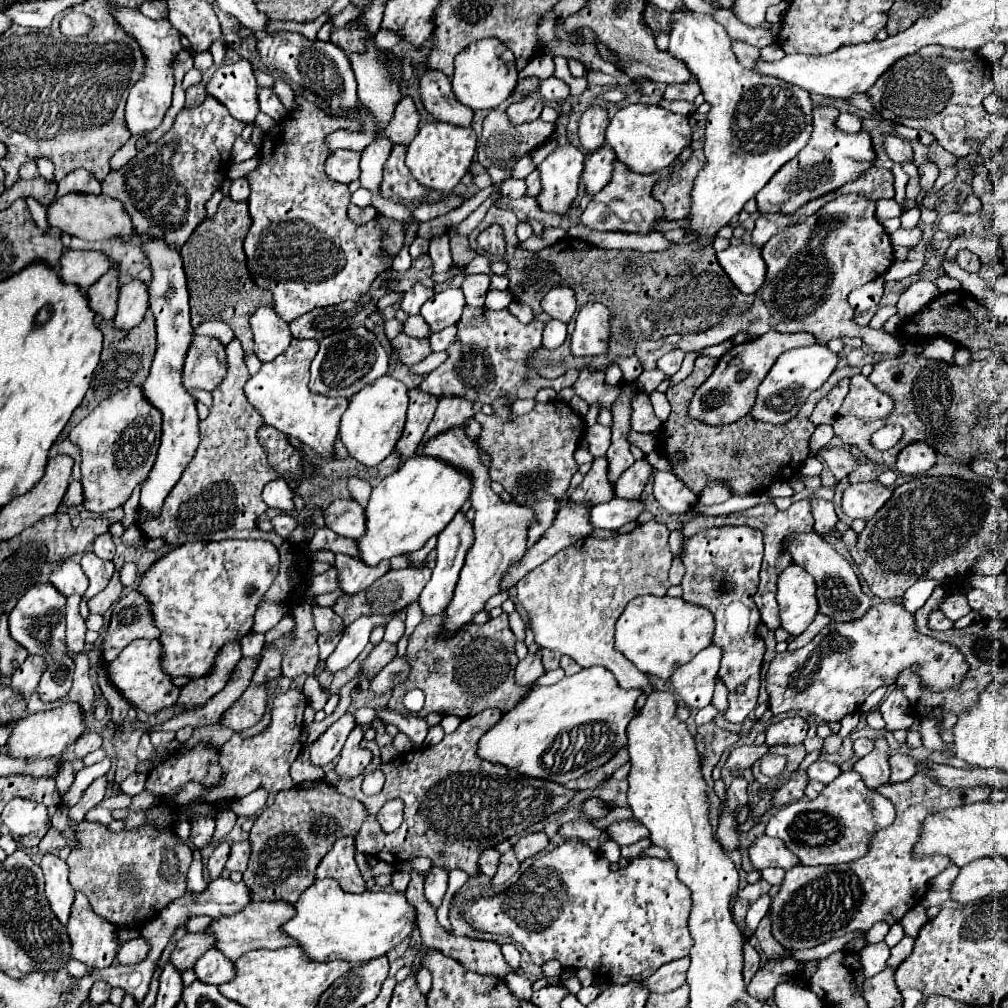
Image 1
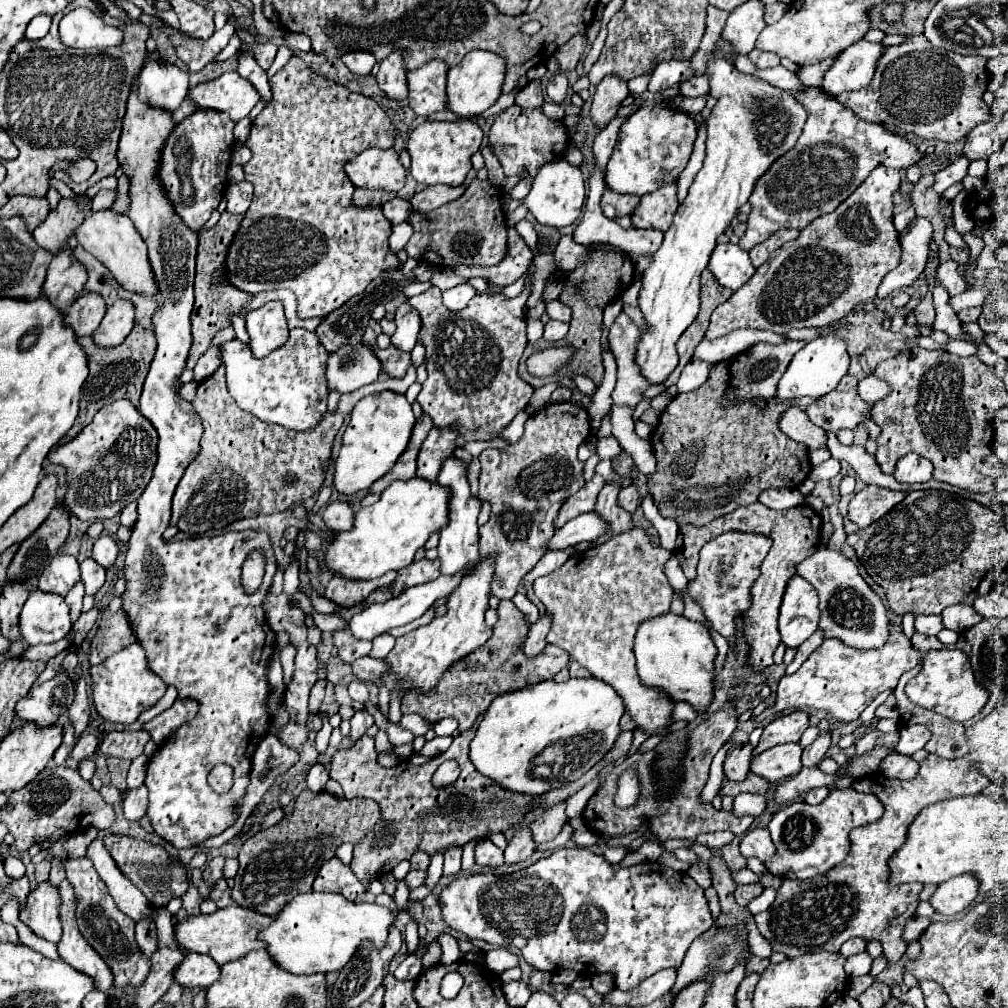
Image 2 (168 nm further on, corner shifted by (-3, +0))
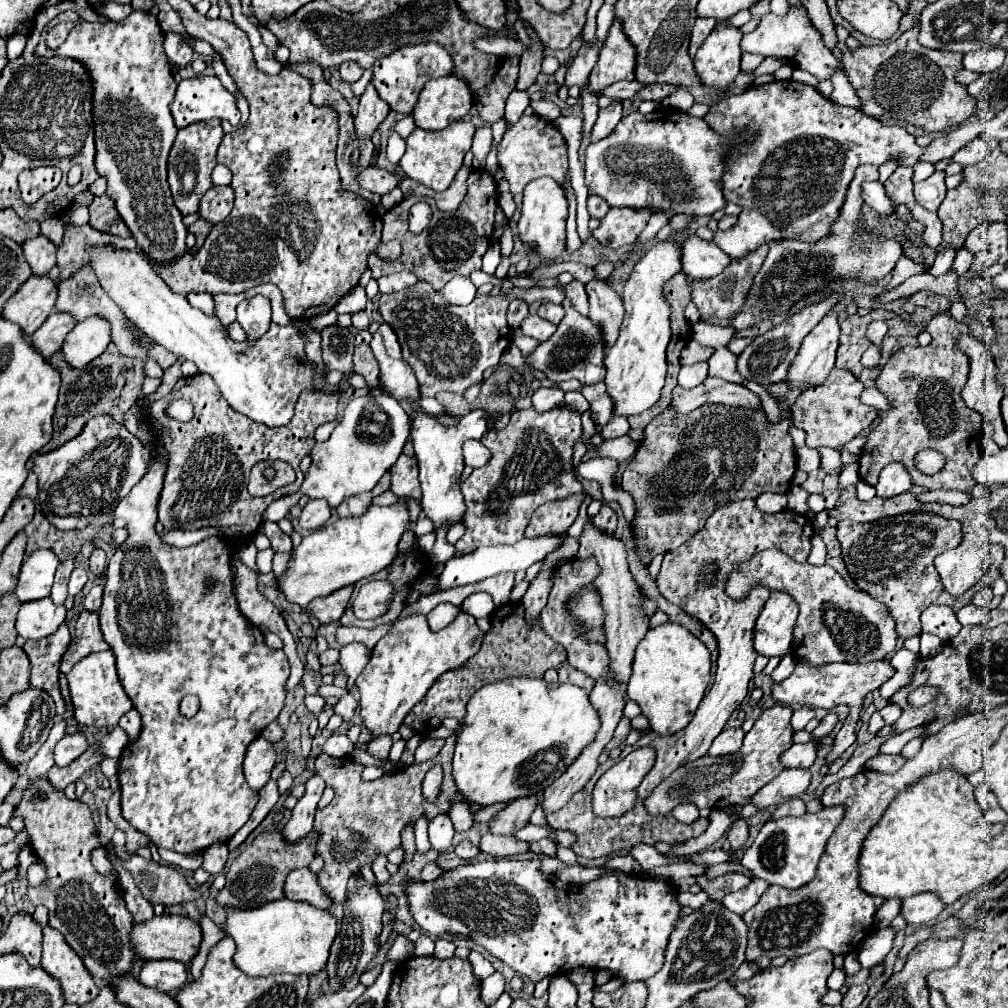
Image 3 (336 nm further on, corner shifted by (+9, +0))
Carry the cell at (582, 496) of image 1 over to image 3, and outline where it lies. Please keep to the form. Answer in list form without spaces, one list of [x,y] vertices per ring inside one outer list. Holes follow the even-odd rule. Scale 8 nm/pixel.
[[[572,495],[572,497],[566,497],[564,501],[550,501],[540,505],[528,523],[524,537],[566,533],[578,515],[580,501],[582,501],[582,495]]]

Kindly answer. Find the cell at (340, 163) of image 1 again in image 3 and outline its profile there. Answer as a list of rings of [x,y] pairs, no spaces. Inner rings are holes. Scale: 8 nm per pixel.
[[[368,167],[360,173],[358,177],[358,183],[362,189],[368,189],[372,193],[378,193],[378,195],[384,195],[384,193],[390,193],[394,187],[398,187],[398,179],[394,173],[388,173],[384,169],[378,169],[378,167]]]

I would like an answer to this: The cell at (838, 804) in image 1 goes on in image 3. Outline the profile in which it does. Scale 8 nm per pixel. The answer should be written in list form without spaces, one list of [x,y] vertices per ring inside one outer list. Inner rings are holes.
[[[824,807],[814,815],[802,817],[782,817],[778,821],[768,821],[750,849],[746,849],[742,857],[742,865],[750,869],[756,877],[768,881],[770,885],[780,885],[786,889],[798,889],[814,879],[816,865],[820,861],[820,853],[824,853],[824,845],[832,835],[834,827],[842,821],[844,807]]]

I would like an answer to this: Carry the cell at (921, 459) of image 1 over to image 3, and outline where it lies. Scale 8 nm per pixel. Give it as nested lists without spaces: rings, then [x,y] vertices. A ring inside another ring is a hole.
[[[892,463],[882,469],[878,485],[876,485],[876,495],[888,499],[888,497],[896,497],[900,493],[906,493],[910,489],[912,489],[912,481],[910,481],[904,465]]]

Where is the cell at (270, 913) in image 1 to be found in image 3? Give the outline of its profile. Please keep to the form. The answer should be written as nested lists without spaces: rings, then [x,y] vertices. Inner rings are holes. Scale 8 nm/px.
[[[160,915],[152,917],[144,923],[134,923],[130,933],[130,945],[136,953],[136,959],[150,961],[150,959],[174,959],[180,963],[190,963],[198,953],[202,943],[202,929],[188,917],[182,915]]]

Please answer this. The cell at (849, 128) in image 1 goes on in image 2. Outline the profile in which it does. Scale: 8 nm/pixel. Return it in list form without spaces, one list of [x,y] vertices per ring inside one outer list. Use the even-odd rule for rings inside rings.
[[[924,35],[908,37],[906,43],[898,47],[888,47],[884,51],[884,57],[880,57],[876,73],[868,89],[842,93],[836,97],[844,107],[848,107],[856,117],[870,123],[882,123],[888,129],[894,129],[898,133],[914,133],[922,139],[930,141],[946,141],[946,143],[958,143],[962,141],[978,123],[984,123],[990,119],[990,107],[984,103],[982,95],[988,89],[988,83],[992,79],[992,73],[986,67],[986,57],[966,57],[944,49],[934,49]]]

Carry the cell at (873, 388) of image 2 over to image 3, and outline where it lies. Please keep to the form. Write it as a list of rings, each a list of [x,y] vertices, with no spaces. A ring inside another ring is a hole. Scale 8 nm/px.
[[[876,387],[864,389],[864,393],[862,393],[862,401],[864,401],[866,405],[878,409],[878,411],[890,411],[890,409],[892,409],[890,401],[888,401],[888,399],[886,399],[886,397],[876,389]]]

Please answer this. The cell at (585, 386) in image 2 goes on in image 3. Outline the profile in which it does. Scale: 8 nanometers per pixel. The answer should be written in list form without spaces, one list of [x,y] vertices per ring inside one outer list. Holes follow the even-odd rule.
[[[514,331],[512,343],[521,350],[524,357],[527,357],[530,353],[532,353],[539,342],[524,335],[521,331]]]

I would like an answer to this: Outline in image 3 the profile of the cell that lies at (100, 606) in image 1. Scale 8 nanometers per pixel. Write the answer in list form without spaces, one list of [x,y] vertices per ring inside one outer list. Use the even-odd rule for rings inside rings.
[[[62,623],[56,633],[38,641],[26,641],[24,645],[24,651],[32,663],[30,687],[46,691],[56,701],[58,715],[64,713],[64,699],[58,687],[58,677],[60,677],[58,665],[68,645],[70,645],[70,631],[66,623]]]

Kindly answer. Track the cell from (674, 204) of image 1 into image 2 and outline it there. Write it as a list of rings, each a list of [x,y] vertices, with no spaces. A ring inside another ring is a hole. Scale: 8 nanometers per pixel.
[[[674,181],[672,185],[662,185],[656,191],[646,193],[640,201],[640,209],[632,215],[634,227],[666,231],[672,225],[672,217],[680,205],[676,191],[678,183]]]

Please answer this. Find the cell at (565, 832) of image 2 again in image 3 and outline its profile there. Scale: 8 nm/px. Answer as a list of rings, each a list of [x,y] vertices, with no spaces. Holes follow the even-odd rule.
[[[486,833],[480,839],[480,851],[490,857],[512,857],[528,851],[529,842],[520,841],[513,836]]]

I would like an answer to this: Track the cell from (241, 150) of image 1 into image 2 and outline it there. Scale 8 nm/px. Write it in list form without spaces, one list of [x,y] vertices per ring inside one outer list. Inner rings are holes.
[[[244,117],[242,121],[238,121],[236,123],[236,127],[234,127],[234,137],[236,137],[236,143],[246,143],[246,139],[248,139],[248,133],[250,133],[250,125],[252,125],[252,121],[248,119],[248,117]]]

